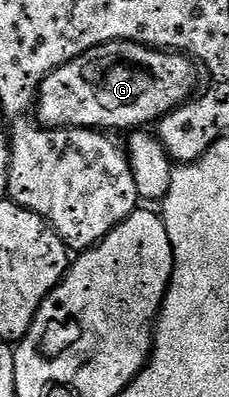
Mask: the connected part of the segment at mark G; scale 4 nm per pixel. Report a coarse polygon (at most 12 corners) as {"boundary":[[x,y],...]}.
{"boundary":[[131,39],[41,82],[50,129],[145,129],[194,98],[198,64]]}

